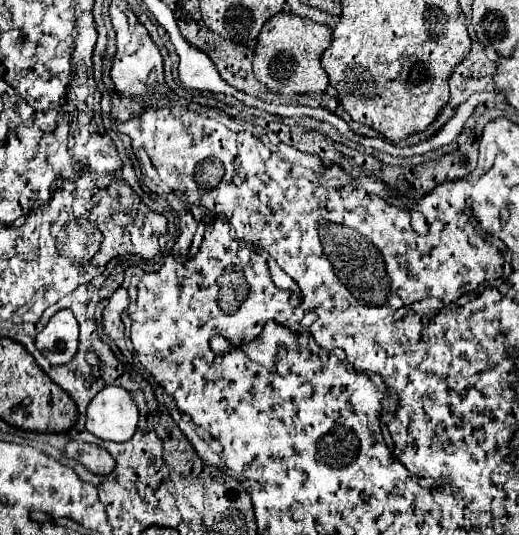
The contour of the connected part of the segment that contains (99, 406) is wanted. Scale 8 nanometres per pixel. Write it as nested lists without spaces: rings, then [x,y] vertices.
[[[105,387],[87,405],[85,427],[103,441],[129,441],[135,435],[137,421],[137,405],[123,387]]]

